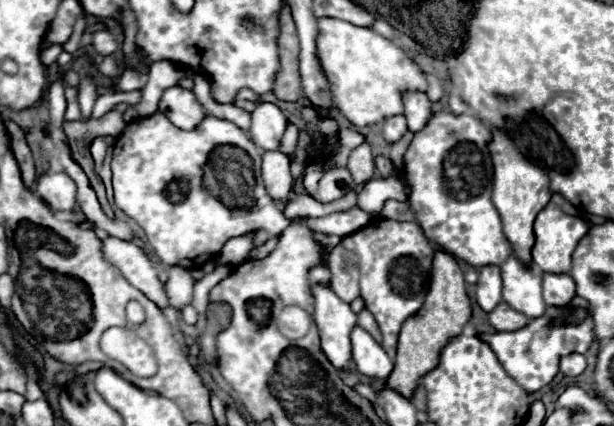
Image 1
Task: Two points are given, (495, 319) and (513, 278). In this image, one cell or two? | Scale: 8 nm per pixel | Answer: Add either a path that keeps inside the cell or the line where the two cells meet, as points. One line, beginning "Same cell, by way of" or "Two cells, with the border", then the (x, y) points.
Two cells, with the border (503, 300), (512, 309), (530, 318)

